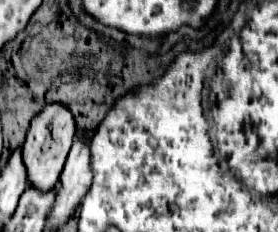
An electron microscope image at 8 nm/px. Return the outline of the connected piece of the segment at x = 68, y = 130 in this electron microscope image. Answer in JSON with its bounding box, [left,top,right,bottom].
[24,102,76,190]

